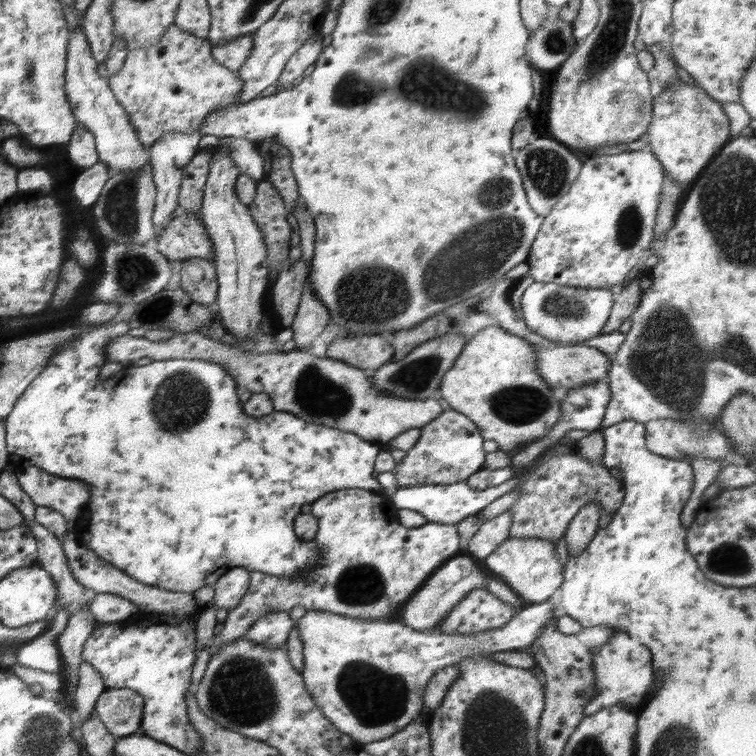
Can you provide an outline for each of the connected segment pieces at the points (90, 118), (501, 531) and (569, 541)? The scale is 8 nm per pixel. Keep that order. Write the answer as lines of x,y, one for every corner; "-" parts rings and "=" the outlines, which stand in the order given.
82,25
71,28
68,36
64,90
72,115
77,124
81,124
95,136
95,147
99,160
106,163
113,174
141,171
149,160
149,153
141,145
137,137
137,130
129,123
126,111
116,102
106,77
101,77
97,73
96,67
99,62
94,60
89,48
=
504,512
482,524
474,538
467,541
468,552
482,561
509,537
510,512
=
588,503
576,514
570,528
566,529
566,541
569,557
580,554
592,540
594,533
603,523
602,512
596,503

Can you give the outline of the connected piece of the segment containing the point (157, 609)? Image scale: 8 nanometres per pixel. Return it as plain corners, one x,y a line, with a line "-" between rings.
67,531
63,534
63,551
70,567
70,572
74,579
90,594
110,593
121,596
126,600
133,602
141,613
165,613
171,616
171,619
189,618
197,620
201,611
206,605
196,605
192,593
176,593
167,589
160,589
154,586
137,582
118,570
113,564
102,560
84,541
81,540
78,532
71,533

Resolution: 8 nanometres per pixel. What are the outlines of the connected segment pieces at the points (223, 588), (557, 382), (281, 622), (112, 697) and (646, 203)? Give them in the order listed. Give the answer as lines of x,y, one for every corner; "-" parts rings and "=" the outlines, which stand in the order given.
245,567
231,568
226,574
220,576
215,584
216,594
212,599
217,608
232,610
238,606
250,584
250,570
=
531,344
536,351
536,368
540,376
548,383
548,386
559,393
566,394
568,391
578,390
580,384
594,383
606,378
610,368
609,357
595,347
577,345
557,345
552,351
540,351
=
272,611
257,618
246,631
245,638
269,649
284,647
295,623
287,612
=
106,688
95,704
100,722
116,738
142,733
144,697
127,688
=
649,146
634,152
587,159
568,192
544,217
536,239
530,246
527,273
536,282
553,282
560,286
610,289
622,285
628,272
650,254
665,177
662,165

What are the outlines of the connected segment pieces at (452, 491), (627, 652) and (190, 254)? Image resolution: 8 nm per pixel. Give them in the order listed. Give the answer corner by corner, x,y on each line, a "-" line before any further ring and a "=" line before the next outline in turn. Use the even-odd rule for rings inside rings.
508,480
500,486
492,486
492,488
486,488
486,490
472,490
466,481
456,482
456,484
426,484
426,486
399,488
391,501
396,510
414,510
422,514
428,522
456,525
458,522
462,522
464,518
482,511
500,496
514,491
514,487
516,487
514,480
=
614,634
605,642
600,651
593,655
593,669
595,670
595,696
590,698
584,707
583,716
596,714
599,710
610,706
621,709
633,708
641,703
648,687
653,682
652,653
644,646
637,634
=
178,211
178,216
159,234
156,250
162,253
168,262
185,261
191,258
215,260
211,238
200,217
194,213

